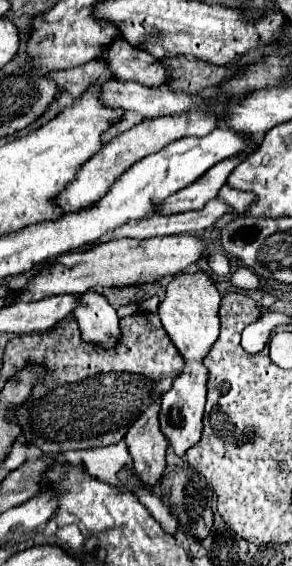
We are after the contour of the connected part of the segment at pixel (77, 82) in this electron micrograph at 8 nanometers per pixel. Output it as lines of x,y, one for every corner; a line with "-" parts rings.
93,60
77,68
69,70
57,70
49,76
59,84
59,90
67,90
73,98
79,98
97,78
103,78
107,72
107,66
103,60

